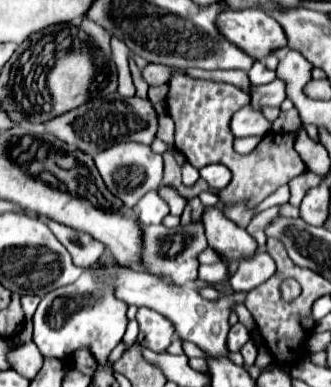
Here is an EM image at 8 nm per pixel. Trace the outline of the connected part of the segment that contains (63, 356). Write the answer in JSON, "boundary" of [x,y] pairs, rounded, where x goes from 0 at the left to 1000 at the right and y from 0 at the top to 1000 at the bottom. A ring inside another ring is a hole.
{"boundary":[[[299,667],[275,693],[263,693],[233,729],[208,734],[208,739],[190,739],[178,749],[154,749],[130,765],[106,817],[100,817],[100,837],[106,837],[106,853],[100,853],[100,884],[112,889],[118,910],[130,920],[148,920],[148,925],[178,925],[190,935],[208,935],[221,925],[221,915],[245,899],[263,899],[281,925],[293,930],[299,946],[317,946],[323,941],[323,925],[335,915],[335,904],[366,884],[372,863],[378,863],[378,848],[384,848],[384,786],[372,775],[360,775],[347,765],[347,744],[329,739],[329,734],[299,734],[293,718],[305,718],[323,693],[335,687],[335,677],[323,677],[317,667]]]}

